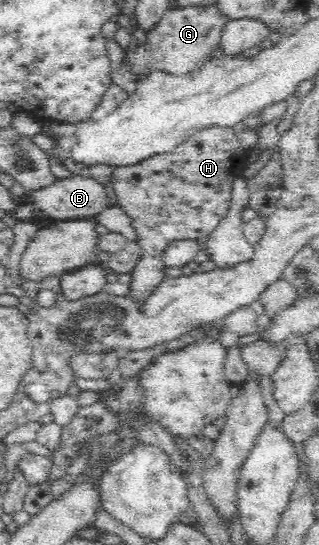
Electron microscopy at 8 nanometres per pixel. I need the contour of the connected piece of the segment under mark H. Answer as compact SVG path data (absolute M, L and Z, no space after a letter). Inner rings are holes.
M211 126L199 129L169 153L148 157L137 165L126 168L115 168L112 171L113 189L117 196L118 205L131 218L131 226L135 228L136 242L141 246L141 257L130 272L131 281L129 293L126 295L130 301L145 307L149 297L163 283L166 278L167 264L164 257L167 246L175 240L199 239L207 237L219 221L225 217L232 198L235 175L237 175L236 158L241 157L243 151L235 143L236 132L232 128Z

